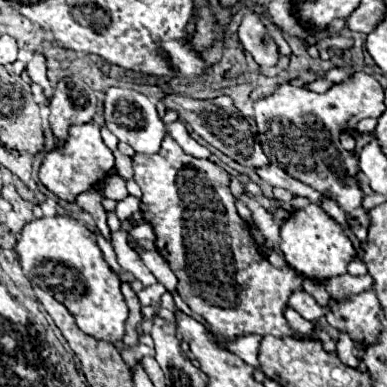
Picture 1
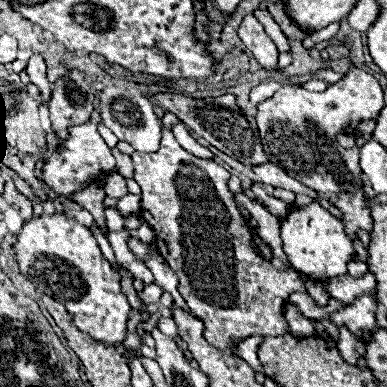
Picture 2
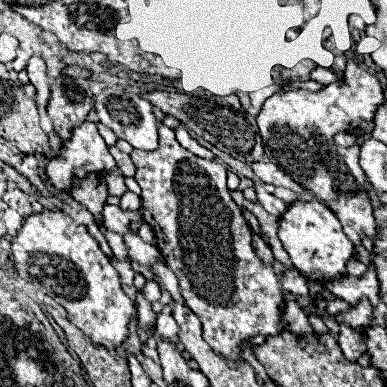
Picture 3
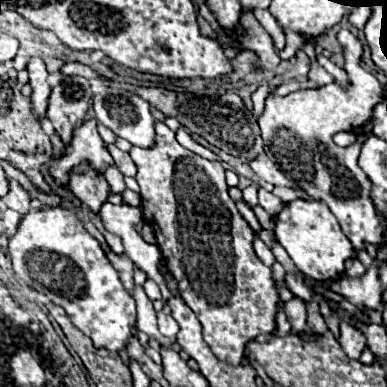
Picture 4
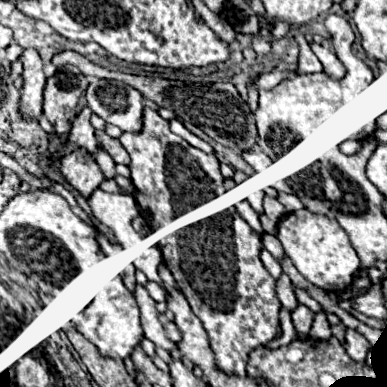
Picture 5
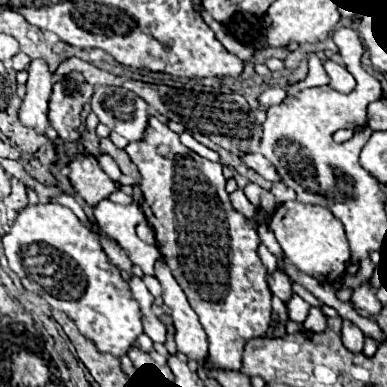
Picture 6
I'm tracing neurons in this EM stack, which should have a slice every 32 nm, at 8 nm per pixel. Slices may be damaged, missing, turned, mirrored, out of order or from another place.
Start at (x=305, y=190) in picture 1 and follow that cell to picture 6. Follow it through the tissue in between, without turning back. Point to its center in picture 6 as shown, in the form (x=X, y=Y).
(x=257, y=162)

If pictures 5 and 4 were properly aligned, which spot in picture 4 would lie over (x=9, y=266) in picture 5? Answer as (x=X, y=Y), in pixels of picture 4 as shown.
(x=22, y=285)

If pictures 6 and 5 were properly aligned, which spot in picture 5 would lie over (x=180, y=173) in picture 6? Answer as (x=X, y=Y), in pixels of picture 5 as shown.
(x=173, y=163)

